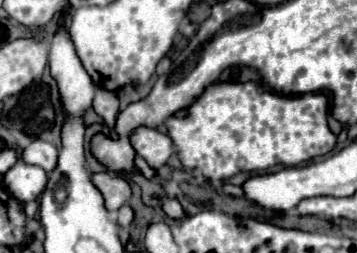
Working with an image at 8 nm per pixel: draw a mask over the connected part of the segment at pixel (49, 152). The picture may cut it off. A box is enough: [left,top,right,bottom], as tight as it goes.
[22,139,58,173]

